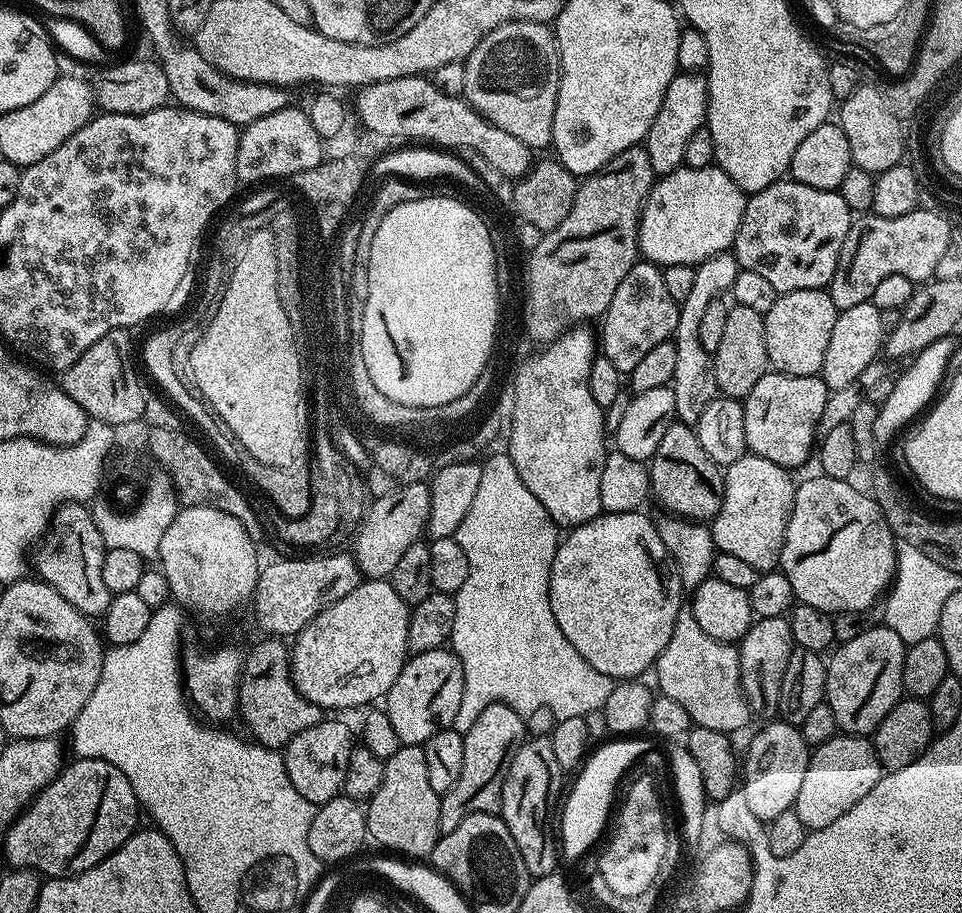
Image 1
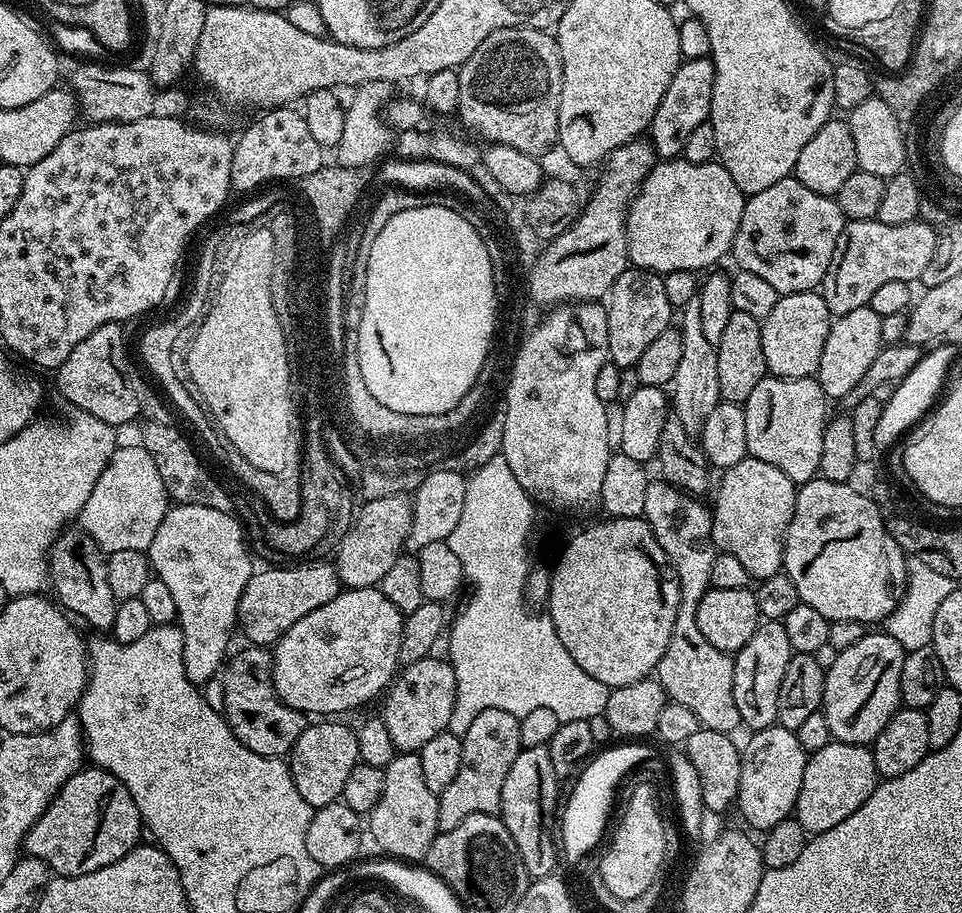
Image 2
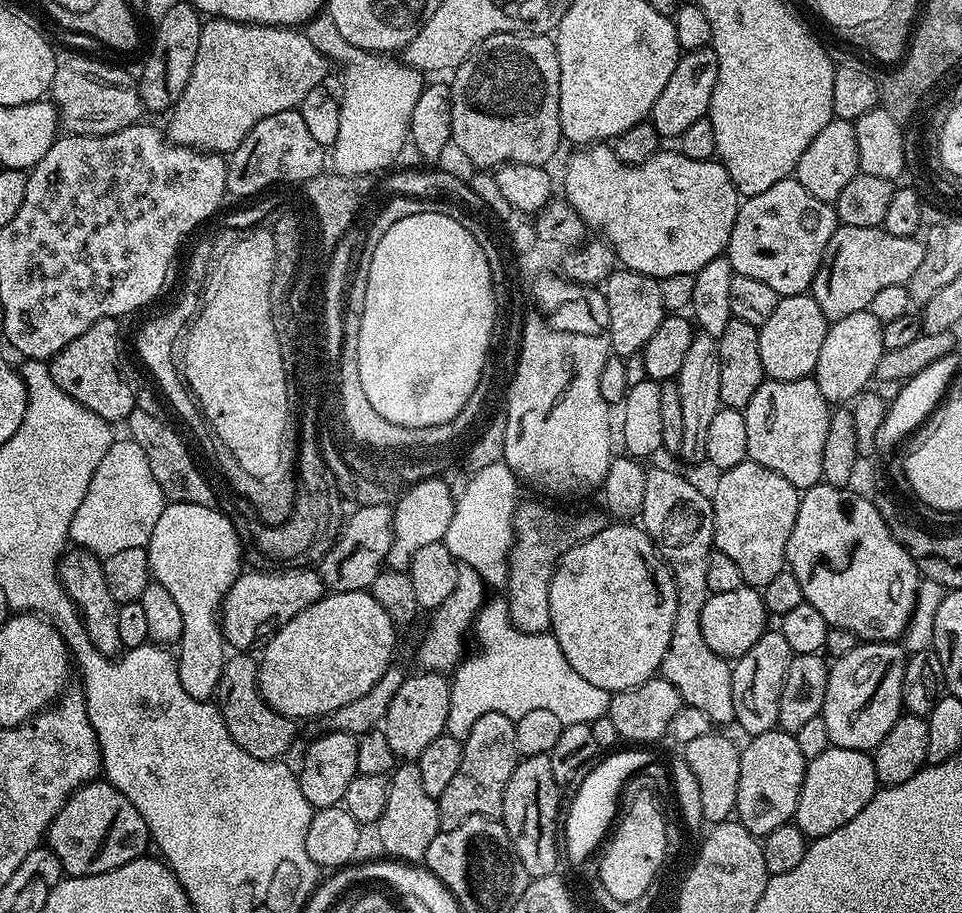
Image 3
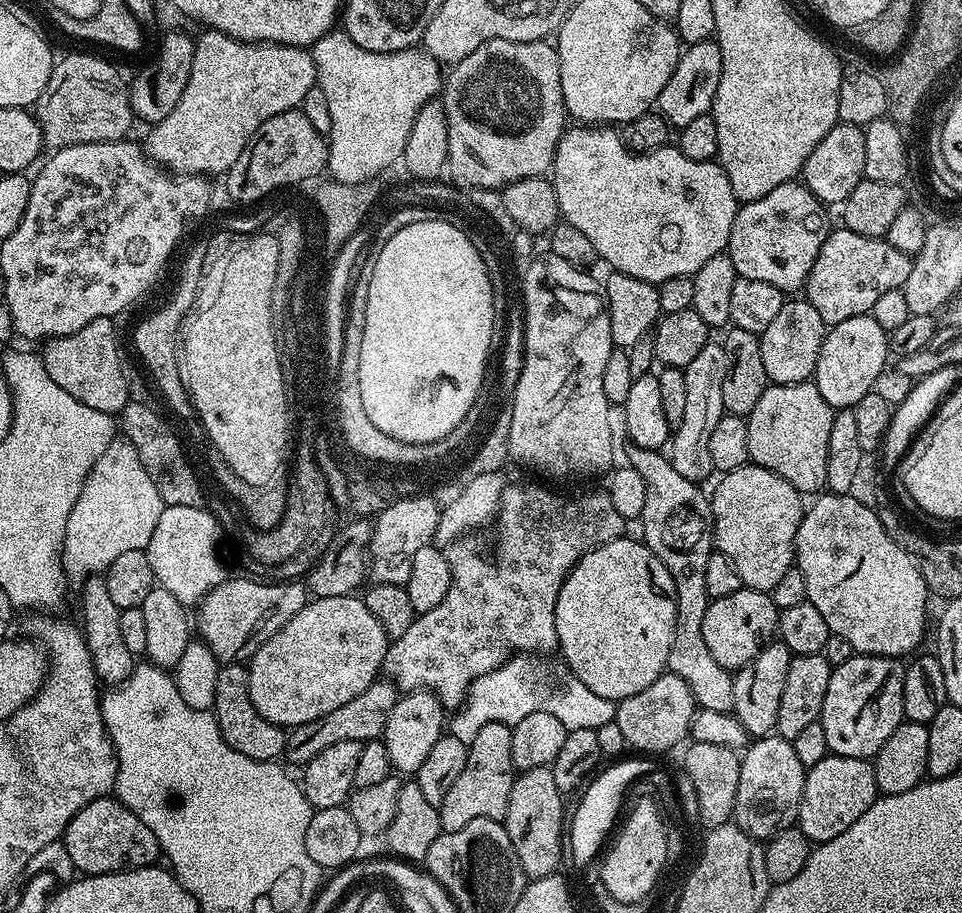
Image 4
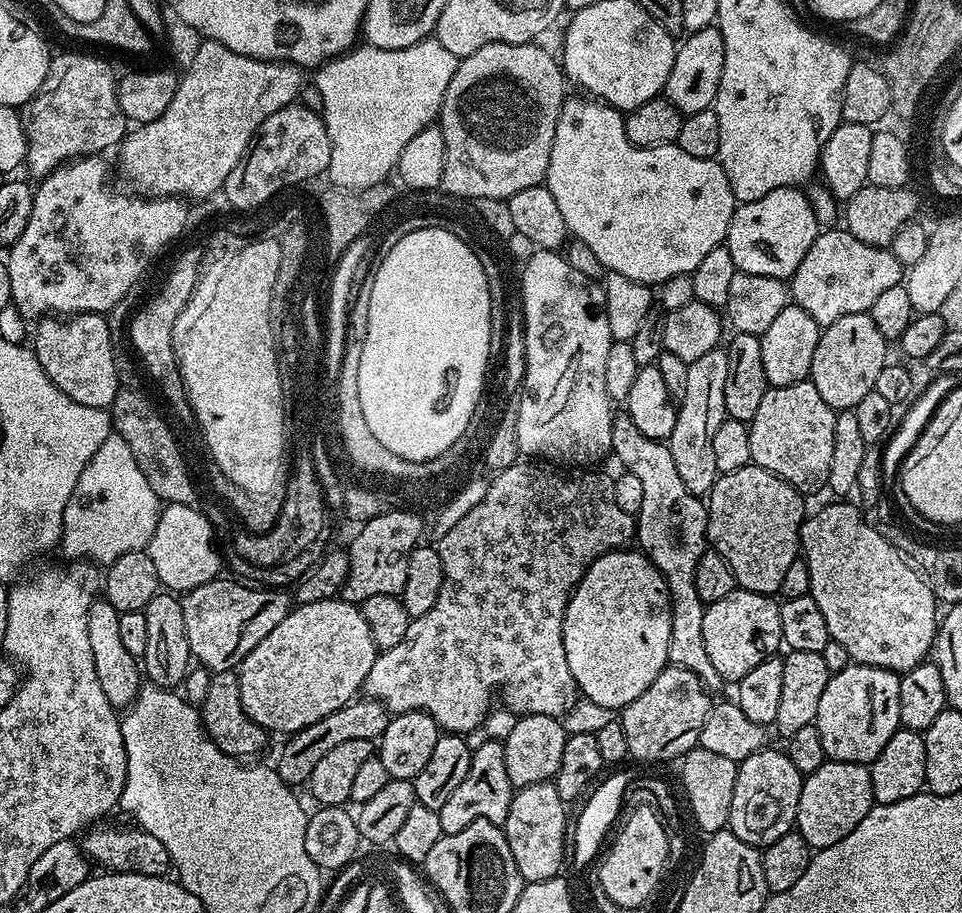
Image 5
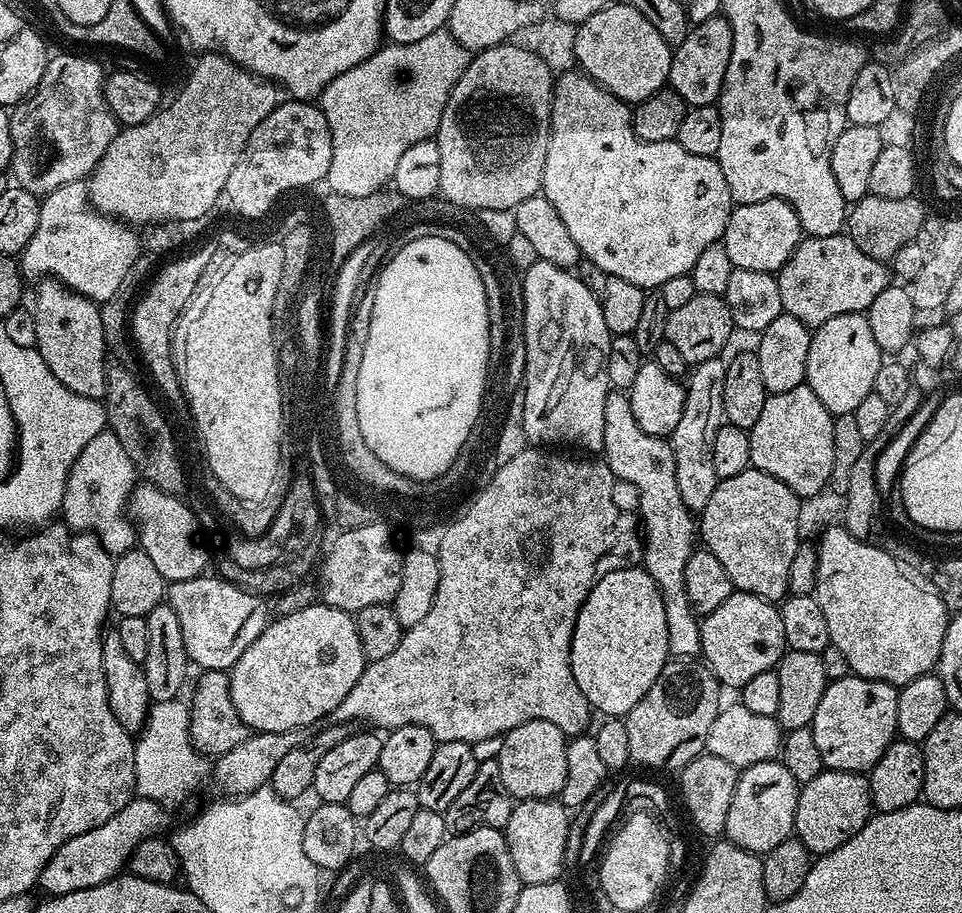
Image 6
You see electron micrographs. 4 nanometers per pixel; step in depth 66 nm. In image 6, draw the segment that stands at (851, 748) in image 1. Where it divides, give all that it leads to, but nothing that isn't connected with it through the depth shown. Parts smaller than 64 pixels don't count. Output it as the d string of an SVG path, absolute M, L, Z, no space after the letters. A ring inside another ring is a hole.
M826 770L802 785L796 807L795 839L801 840L813 857L838 850L842 842L850 842L874 814L867 775L863 772Z

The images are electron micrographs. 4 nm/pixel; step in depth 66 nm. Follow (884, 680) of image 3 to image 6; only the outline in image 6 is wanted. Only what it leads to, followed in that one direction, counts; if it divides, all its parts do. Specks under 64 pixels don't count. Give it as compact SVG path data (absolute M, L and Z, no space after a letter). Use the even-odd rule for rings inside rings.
M855 674L831 681L822 694L810 725L825 769L833 772L871 772L892 741L897 739L897 685Z

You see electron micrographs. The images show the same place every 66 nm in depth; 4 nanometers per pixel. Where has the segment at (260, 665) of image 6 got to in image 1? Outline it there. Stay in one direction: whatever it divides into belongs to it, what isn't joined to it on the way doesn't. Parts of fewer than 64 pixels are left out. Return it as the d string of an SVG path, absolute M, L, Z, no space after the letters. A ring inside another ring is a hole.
M385 578L383 580L370 580L370 579L365 579L363 582L358 585L357 588L354 590L350 590L350 594L346 594L346 598L342 598L338 602L334 602L330 606L326 606L326 610L322 610L319 612L316 617L314 617L311 622L309 622L308 625L306 625L301 632L297 632L294 639L291 641L290 644L290 659L292 662L292 681L294 682L294 686L298 689L298 691L301 692L301 694L308 699L310 702L314 702L317 704L322 709L325 710L331 710L331 708L360 708L363 709L365 706L363 704L368 704L371 702L371 700L376 700L379 698L384 698L387 697L388 691L390 690L390 686L394 686L394 678L398 678L398 674L402 674L402 670L404 669L404 663L410 659L410 653L408 651L408 644L407 644L407 631L410 627L410 616L409 616L409 611L410 611L410 605L406 603L402 598L398 598L398 594L394 590L394 586L392 585L391 579Z

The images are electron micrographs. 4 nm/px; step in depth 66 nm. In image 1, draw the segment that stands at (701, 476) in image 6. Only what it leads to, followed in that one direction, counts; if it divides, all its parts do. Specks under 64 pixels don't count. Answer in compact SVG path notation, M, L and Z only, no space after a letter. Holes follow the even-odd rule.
M726 251L706 258L702 263L695 265L695 270L694 287L690 289L690 295L679 301L680 313L674 337L678 362L674 365L674 378L670 385L674 390L676 420L681 424L693 426L698 422L698 418L702 418L702 410L706 410L706 406L710 406L710 402L718 395L712 353L702 346L698 338L698 325L702 323L702 314L706 314L706 306L721 299L731 289L734 278L742 269L737 264L735 255L731 251Z

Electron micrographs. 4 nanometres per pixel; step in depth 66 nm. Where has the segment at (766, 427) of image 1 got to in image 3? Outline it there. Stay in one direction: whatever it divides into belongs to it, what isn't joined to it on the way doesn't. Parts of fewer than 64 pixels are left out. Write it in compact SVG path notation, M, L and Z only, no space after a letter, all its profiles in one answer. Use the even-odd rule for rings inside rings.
M765 379L758 390L754 390L754 398L750 398L742 411L746 418L746 450L749 460L758 466L766 466L766 470L774 470L774 474L782 474L786 482L801 490L812 488L823 481L822 450L826 447L826 430L830 427L833 409L822 390L818 390L815 379L790 382Z

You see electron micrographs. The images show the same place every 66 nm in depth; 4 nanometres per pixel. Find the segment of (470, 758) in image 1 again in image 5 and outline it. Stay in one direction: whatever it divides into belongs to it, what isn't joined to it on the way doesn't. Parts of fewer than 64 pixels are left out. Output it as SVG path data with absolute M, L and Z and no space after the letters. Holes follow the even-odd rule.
M488 740L473 751L470 770L466 778L462 778L458 790L450 794L446 806L440 808L440 821L444 835L458 834L458 830L466 830L470 822L479 820L502 826L506 822L506 814L510 810L513 795L514 789L510 783L510 774L506 774L504 745L498 740Z

